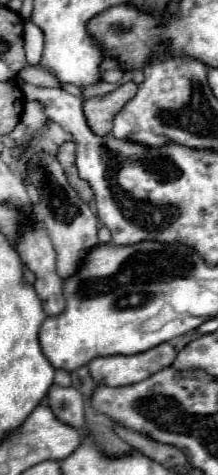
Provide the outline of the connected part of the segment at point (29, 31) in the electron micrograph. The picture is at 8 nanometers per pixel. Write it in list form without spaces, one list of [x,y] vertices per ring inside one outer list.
[[[25,22],[25,52],[27,52],[27,62],[31,66],[39,64],[41,52],[43,52],[43,32],[33,24],[33,22]]]

